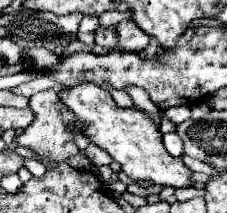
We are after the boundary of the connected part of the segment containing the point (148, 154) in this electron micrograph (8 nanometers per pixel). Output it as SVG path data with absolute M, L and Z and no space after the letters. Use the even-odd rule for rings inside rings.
M82 82L74 88L60 90L58 102L60 108L70 110L76 116L76 120L84 124L84 126L70 124L68 128L76 134L86 136L90 144L96 144L102 150L106 150L112 156L112 160L122 166L122 172L126 176L134 180L152 180L154 186L158 184L172 188L194 186L194 182L190 180L190 170L184 166L184 162L180 158L172 158L166 152L156 120L136 108L120 108L106 88L96 86L92 82Z

